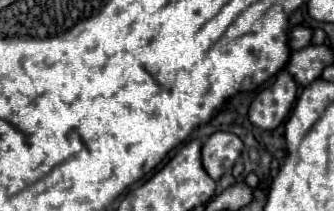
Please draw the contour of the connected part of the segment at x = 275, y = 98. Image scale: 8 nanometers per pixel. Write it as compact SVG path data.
M284 69L278 73L276 81L262 89L248 111L250 123L260 129L276 129L290 113L296 99L296 81Z

